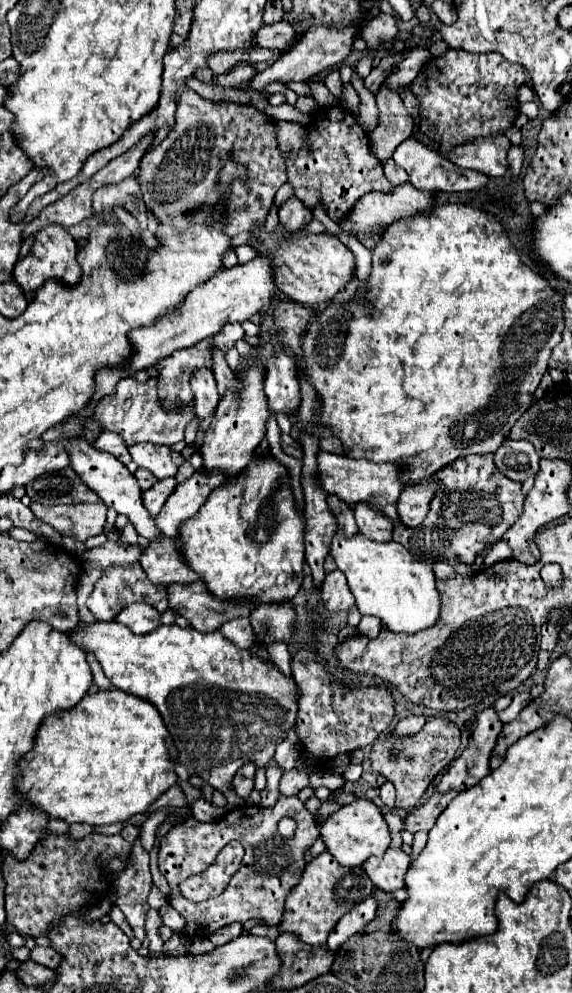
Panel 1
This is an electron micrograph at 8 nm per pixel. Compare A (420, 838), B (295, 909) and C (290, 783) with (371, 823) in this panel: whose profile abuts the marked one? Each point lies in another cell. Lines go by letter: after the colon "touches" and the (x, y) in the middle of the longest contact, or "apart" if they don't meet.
A: apart
B: touches (339, 862)
C: apart

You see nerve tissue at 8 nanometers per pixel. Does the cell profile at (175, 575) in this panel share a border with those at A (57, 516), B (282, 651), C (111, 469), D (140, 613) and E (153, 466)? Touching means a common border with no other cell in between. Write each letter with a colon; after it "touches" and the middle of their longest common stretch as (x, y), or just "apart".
A: apart
B: apart
C: touches (152, 539)
D: apart
E: apart

